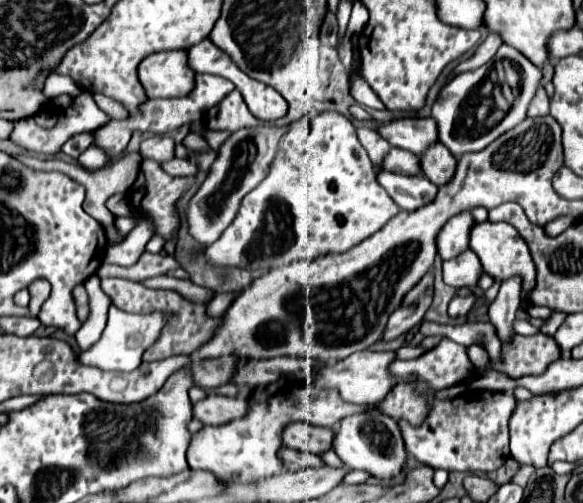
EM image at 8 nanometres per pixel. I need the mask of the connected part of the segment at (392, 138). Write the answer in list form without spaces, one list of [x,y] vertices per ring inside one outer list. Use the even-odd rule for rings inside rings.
[[[399,118],[375,128],[391,146],[421,154],[429,144],[437,142],[437,124],[431,118]]]

